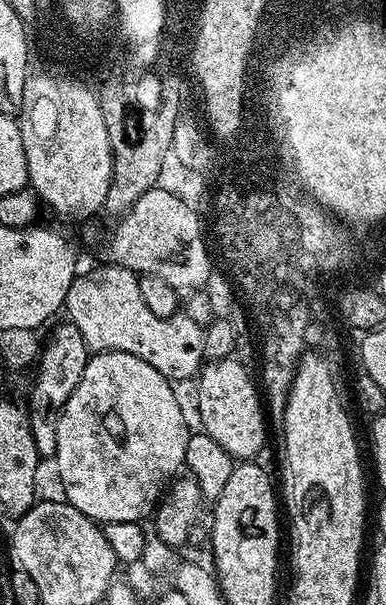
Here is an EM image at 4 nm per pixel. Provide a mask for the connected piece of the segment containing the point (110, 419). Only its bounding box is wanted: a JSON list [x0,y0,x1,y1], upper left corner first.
[54,351,189,525]

